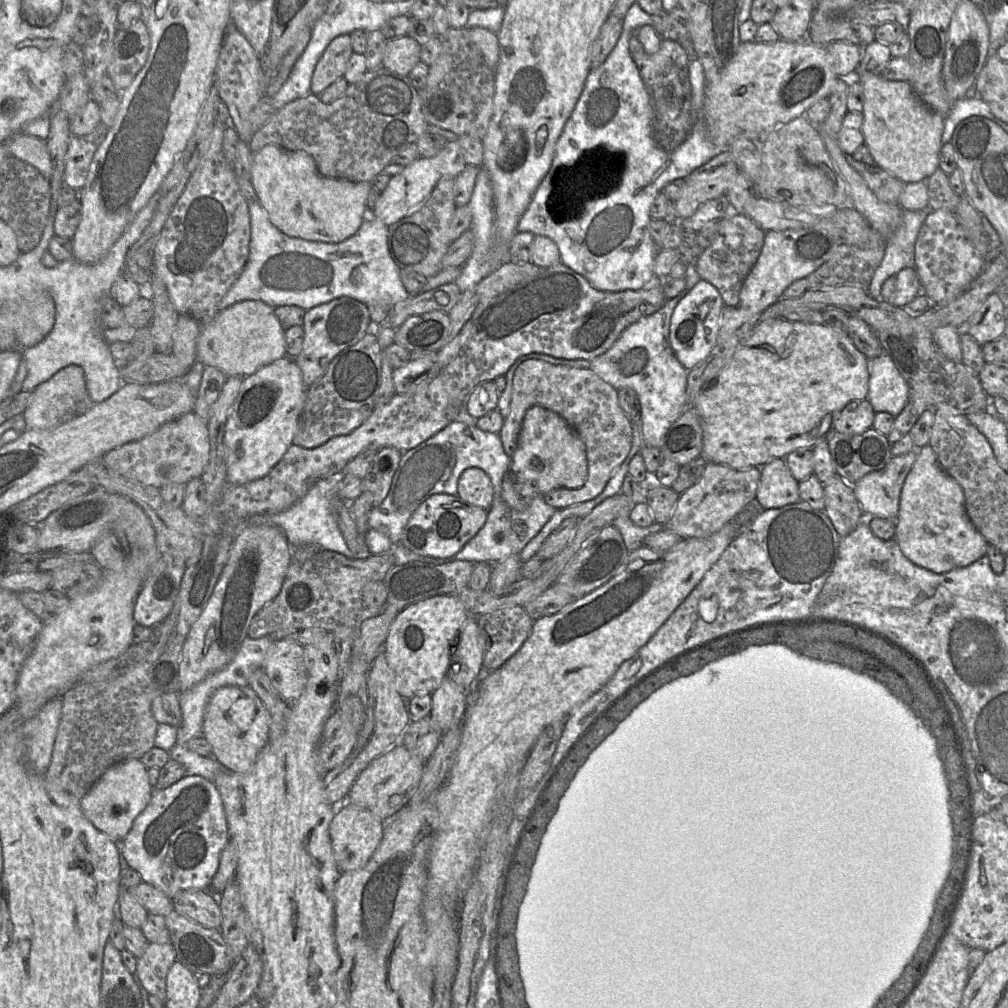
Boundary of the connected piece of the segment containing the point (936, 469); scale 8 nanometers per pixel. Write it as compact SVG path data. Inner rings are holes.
M930 445L918 449L917 459L904 482L896 519L895 539L910 561L935 573L945 573L968 566L987 553L989 543L975 528L967 514L962 487L942 469Z

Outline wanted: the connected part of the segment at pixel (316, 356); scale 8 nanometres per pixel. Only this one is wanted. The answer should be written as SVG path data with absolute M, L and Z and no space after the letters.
M341 297L318 305L304 315L304 340L301 352L294 359L306 387L319 379L329 363L343 350L356 344L367 334L371 322L366 304L350 297Z

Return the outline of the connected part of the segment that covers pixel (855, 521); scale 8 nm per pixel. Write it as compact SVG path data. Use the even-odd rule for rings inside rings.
M838 475L824 486L825 513L841 537L850 534L866 518L854 488Z

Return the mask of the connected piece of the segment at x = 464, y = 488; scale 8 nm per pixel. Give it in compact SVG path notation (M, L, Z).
M478 467L465 469L458 480L457 496L468 505L489 510L494 496L489 475Z

